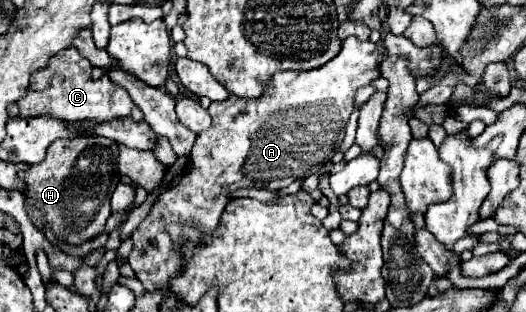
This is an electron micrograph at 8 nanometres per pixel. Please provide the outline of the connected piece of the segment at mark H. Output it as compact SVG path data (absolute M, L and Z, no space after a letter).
M76 136L52 142L42 162L32 164L28 172L20 172L20 180L26 182L24 206L32 208L32 224L42 230L42 220L46 220L56 238L72 246L100 234L110 216L110 196L120 182L116 156L118 144L104 136Z

